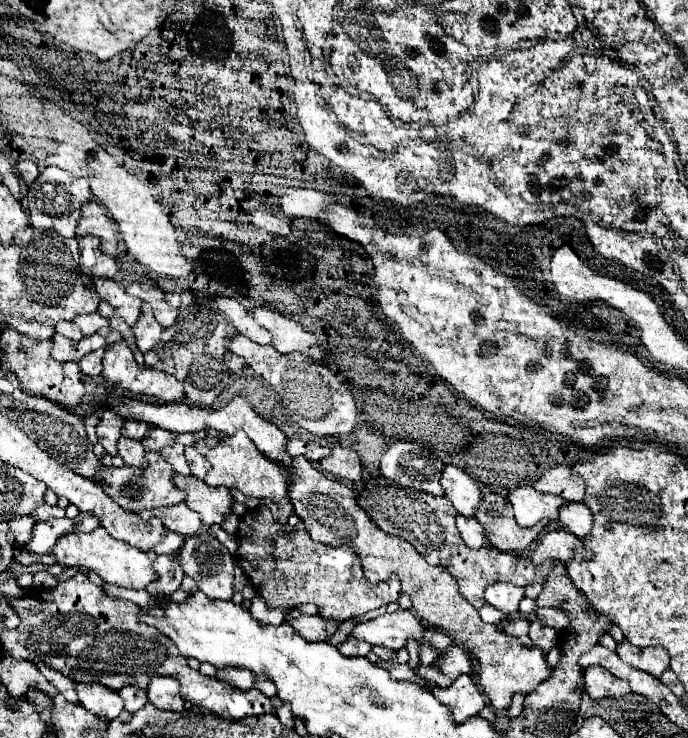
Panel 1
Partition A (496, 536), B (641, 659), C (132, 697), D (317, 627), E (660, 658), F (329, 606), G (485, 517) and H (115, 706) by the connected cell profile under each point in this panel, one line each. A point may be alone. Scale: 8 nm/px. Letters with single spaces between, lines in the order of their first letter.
A G
B E
C
D
F
H

